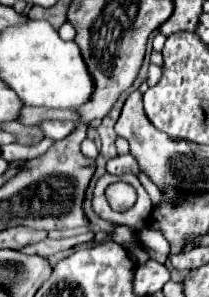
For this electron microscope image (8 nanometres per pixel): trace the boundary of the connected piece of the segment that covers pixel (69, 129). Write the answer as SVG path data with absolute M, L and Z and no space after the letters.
M50 120L50 122L42 122L40 124L40 128L44 130L44 134L48 136L48 138L52 138L52 140L62 140L62 138L66 138L68 134L72 134L74 132L74 122L70 122L70 120Z

